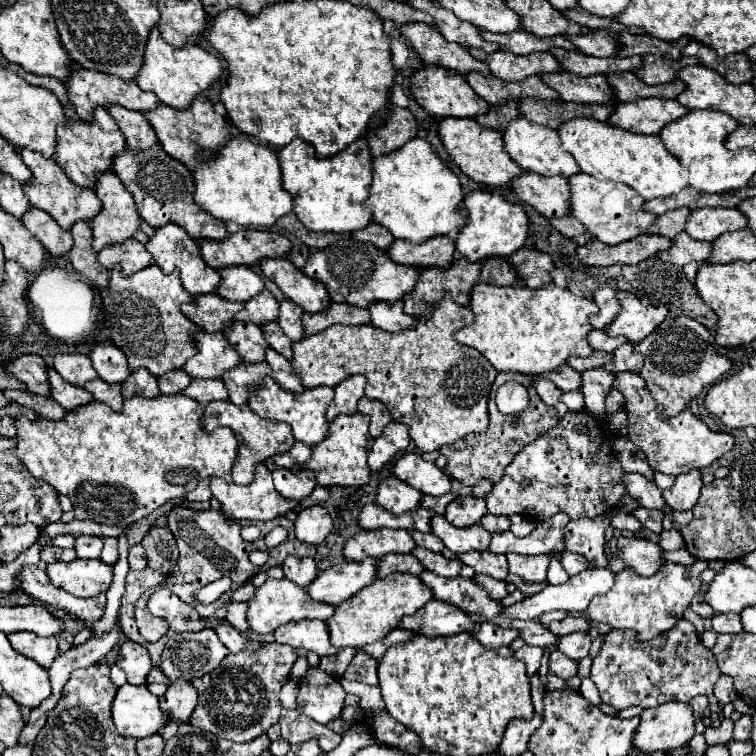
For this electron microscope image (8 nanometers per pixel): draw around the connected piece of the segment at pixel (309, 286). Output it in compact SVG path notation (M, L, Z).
M261 259L261 271L267 279L271 279L291 301L295 301L303 311L319 313L331 305L331 299L323 287L323 283L313 281L303 271L299 271L289 259Z

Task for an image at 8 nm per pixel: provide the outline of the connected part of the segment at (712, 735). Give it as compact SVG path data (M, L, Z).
M723 719L721 727L707 727L707 731L705 731L707 745L723 745L723 743L729 743L731 737L733 737L733 721L731 719Z

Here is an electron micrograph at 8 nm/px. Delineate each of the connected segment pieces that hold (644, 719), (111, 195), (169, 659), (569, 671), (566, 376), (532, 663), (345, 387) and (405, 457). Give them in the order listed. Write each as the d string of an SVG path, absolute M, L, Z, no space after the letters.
M665 703L655 709L643 709L639 715L641 723L633 737L633 747L641 753L655 753L655 751L671 751L683 747L695 735L695 719L689 703Z
M111 171L99 175L95 183L95 193L101 199L103 207L91 221L93 249L101 251L109 243L121 243L133 237L141 223L141 217L137 215L131 193L123 187L123 183L119 183L119 177Z
M215 629L171 635L161 653L161 671L171 679L197 679L219 667L229 655Z
M555 649L549 653L549 671L559 675L561 679L569 679L569 677L577 675L577 661L567 659L567 655L563 655L559 649Z
M569 365L557 367L555 371L549 371L547 375L543 375L545 379L553 381L561 391L575 391L581 389L581 373L573 371Z
M523 645L521 649L515 651L515 657L525 661L527 665L527 675L533 677L541 665L541 657L543 657L543 647L531 647L531 645Z
M351 375L343 383L339 383L335 387L335 397L333 397L325 417L329 421L333 421L341 413L347 413L347 415L355 413L357 411L357 403L363 397L365 383L367 383L367 379L363 375Z
M403 453L393 463L391 473L423 495L445 495L451 491L451 479L417 453Z

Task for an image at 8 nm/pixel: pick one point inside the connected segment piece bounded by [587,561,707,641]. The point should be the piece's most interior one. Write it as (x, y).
(649, 605)

